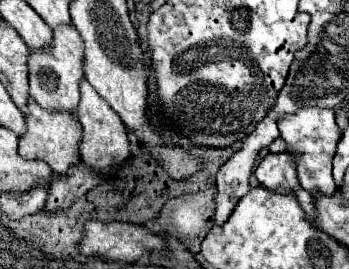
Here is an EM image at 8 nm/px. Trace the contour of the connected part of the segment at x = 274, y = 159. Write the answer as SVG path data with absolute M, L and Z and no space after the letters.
M269 153L261 159L261 163L255 169L255 177L259 183L275 193L293 193L303 205L303 211L309 221L315 221L316 207L313 205L311 193L307 193L299 183L297 183L297 173L295 173L295 161L289 153Z

